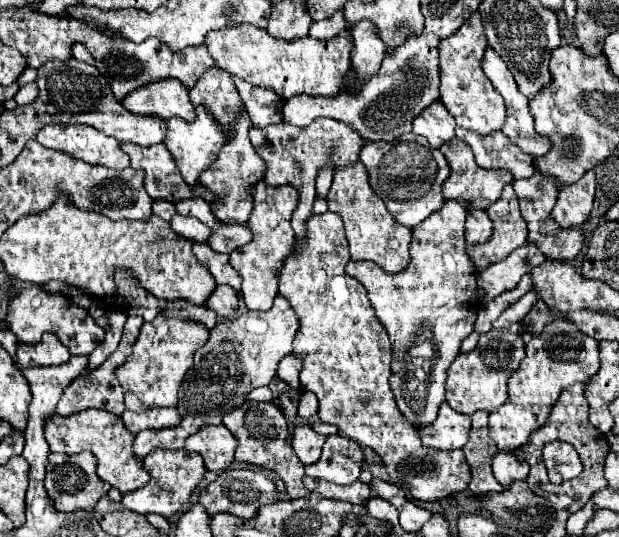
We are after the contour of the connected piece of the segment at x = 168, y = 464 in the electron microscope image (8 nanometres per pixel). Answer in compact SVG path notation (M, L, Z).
M155 448L155 452L151 452L151 456L147 456L147 460L143 460L145 468L151 474L151 480L147 482L147 486L129 492L123 496L123 506L129 510L135 510L139 514L161 514L161 516L175 516L177 512L181 512L181 508L189 506L189 498L193 494L193 490L197 488L197 484L203 480L207 468L201 460L199 454L195 452L187 452L187 450L163 450L163 448Z

